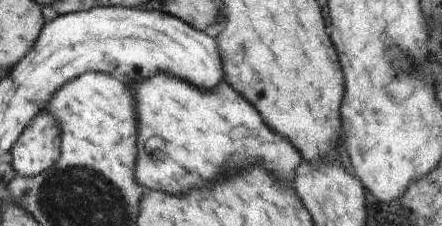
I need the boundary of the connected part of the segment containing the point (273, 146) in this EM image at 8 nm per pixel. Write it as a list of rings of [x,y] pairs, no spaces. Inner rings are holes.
[[[155,74],[147,80],[129,80],[137,118],[135,182],[147,190],[185,194],[193,188],[223,182],[235,170],[263,162],[269,174],[292,186],[295,170],[303,162],[291,142],[267,125],[255,106],[226,82],[213,90],[191,86],[183,78]]]

